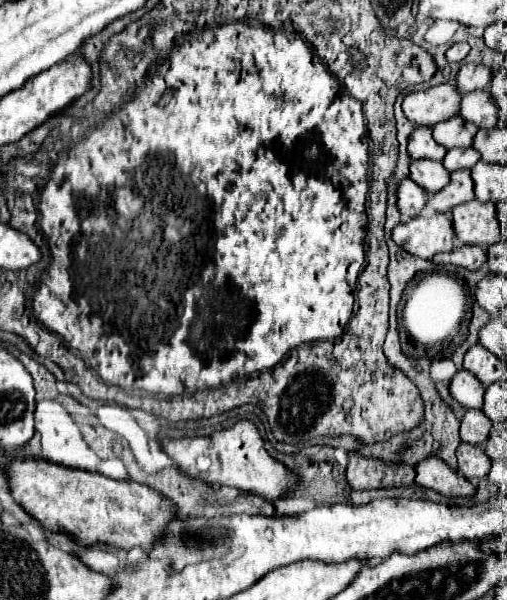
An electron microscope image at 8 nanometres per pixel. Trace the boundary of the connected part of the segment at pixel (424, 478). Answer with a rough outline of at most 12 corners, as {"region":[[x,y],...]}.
{"region":[[442,458],[416,466],[416,484],[444,496],[472,496],[476,486]]}

